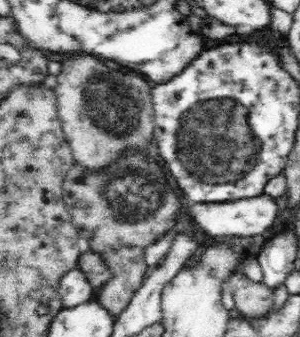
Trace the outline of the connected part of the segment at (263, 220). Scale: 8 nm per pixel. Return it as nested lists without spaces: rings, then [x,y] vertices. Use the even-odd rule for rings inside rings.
[[[265,192],[250,199],[238,199],[225,203],[189,205],[189,210],[198,224],[198,228],[211,238],[218,236],[256,236],[268,230],[274,224],[278,214],[276,198]]]

